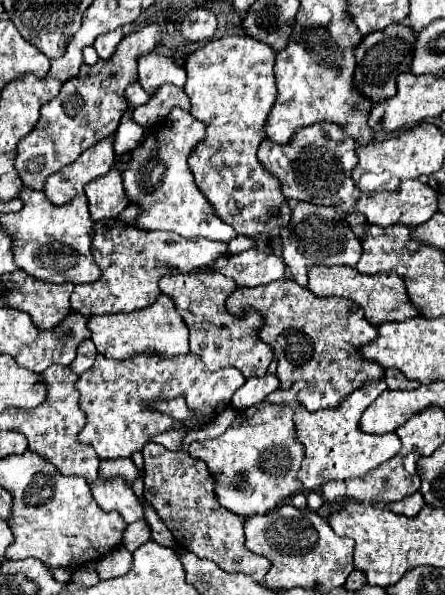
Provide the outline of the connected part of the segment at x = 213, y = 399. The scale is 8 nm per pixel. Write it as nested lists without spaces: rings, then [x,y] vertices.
[[[97,355],[93,367],[79,375],[77,389],[81,393],[81,409],[87,415],[87,423],[79,433],[79,441],[91,445],[101,459],[125,459],[159,433],[175,429],[175,419],[153,411],[149,415],[143,405],[155,399],[173,399],[185,395],[187,405],[201,413],[203,419],[211,419],[227,409],[231,395],[245,383],[245,377],[233,369],[209,371],[197,355],[175,355],[165,359],[163,355],[133,355],[125,361],[113,361]]]

